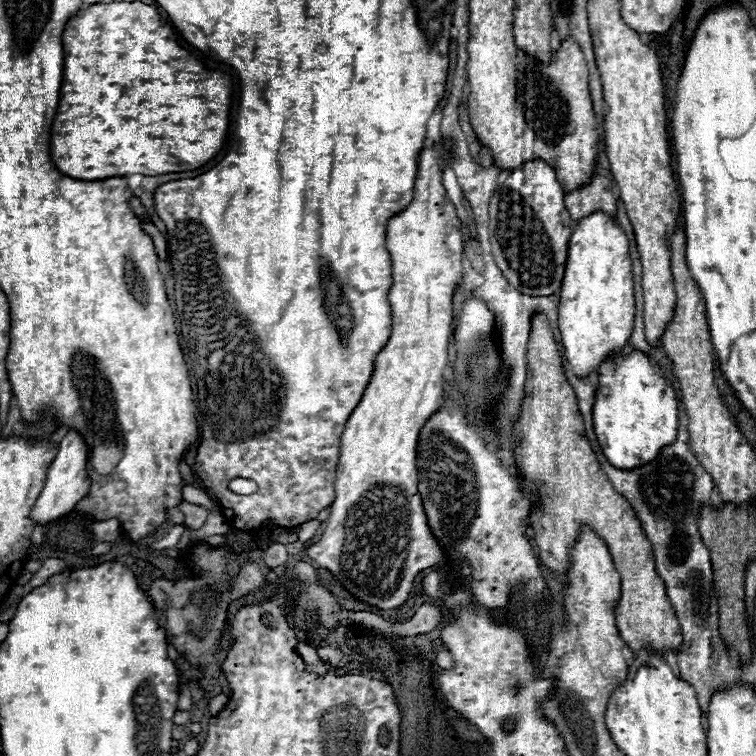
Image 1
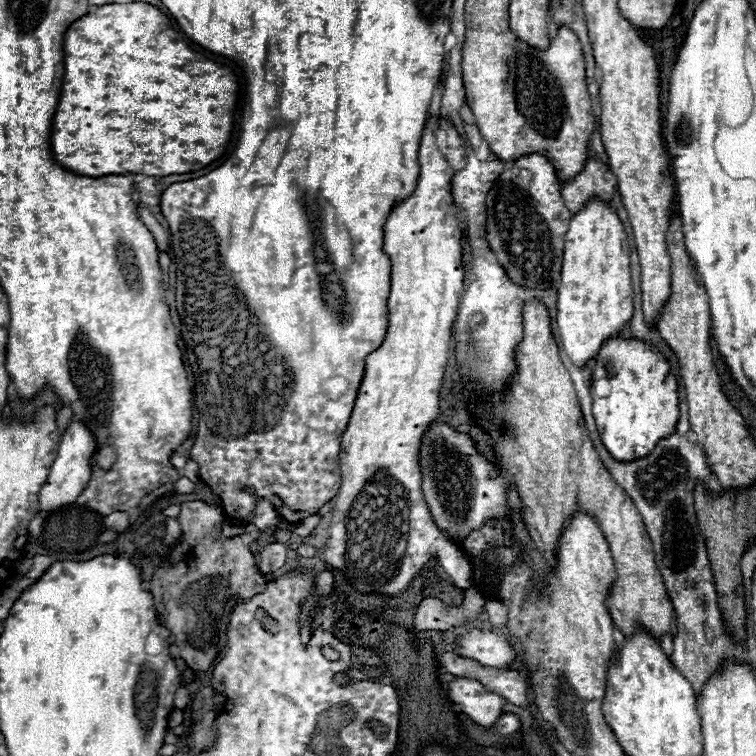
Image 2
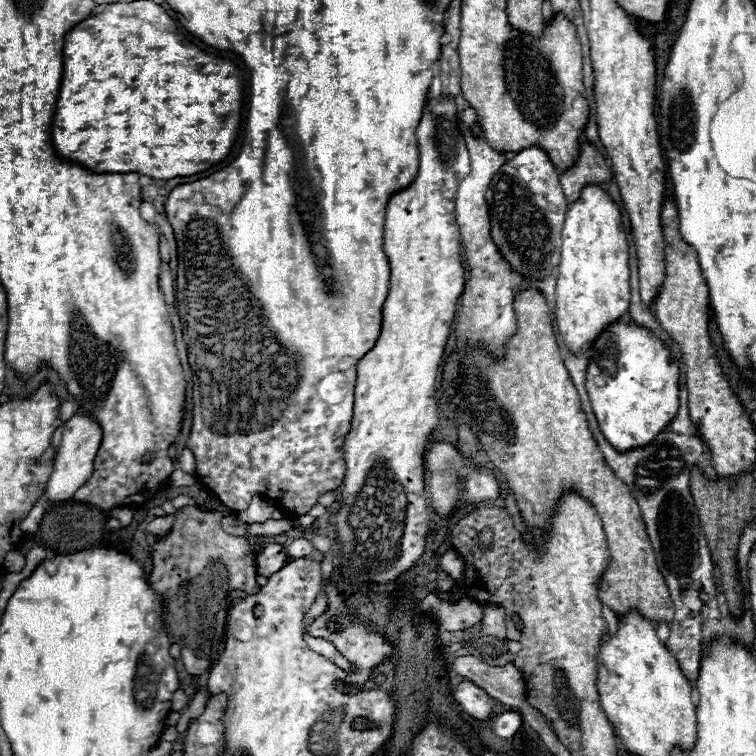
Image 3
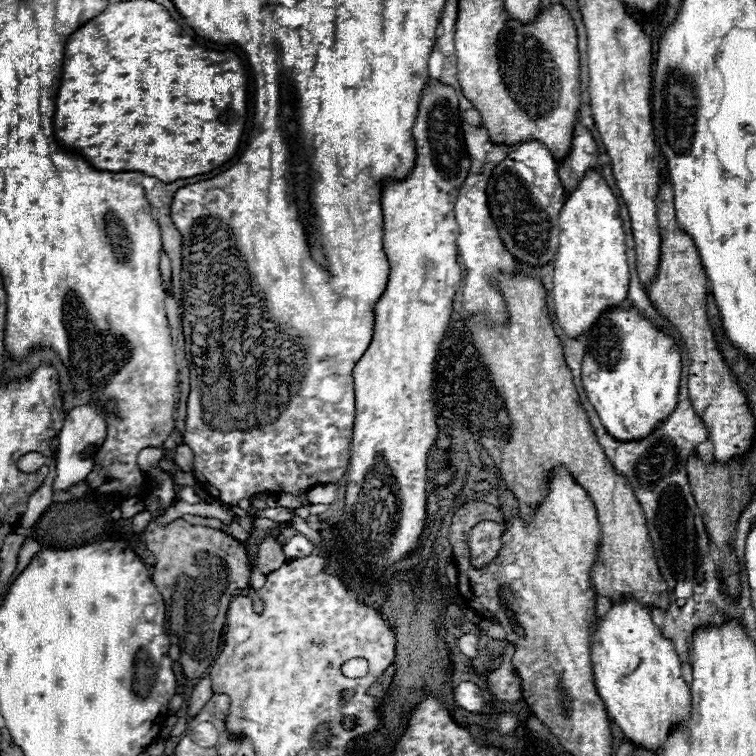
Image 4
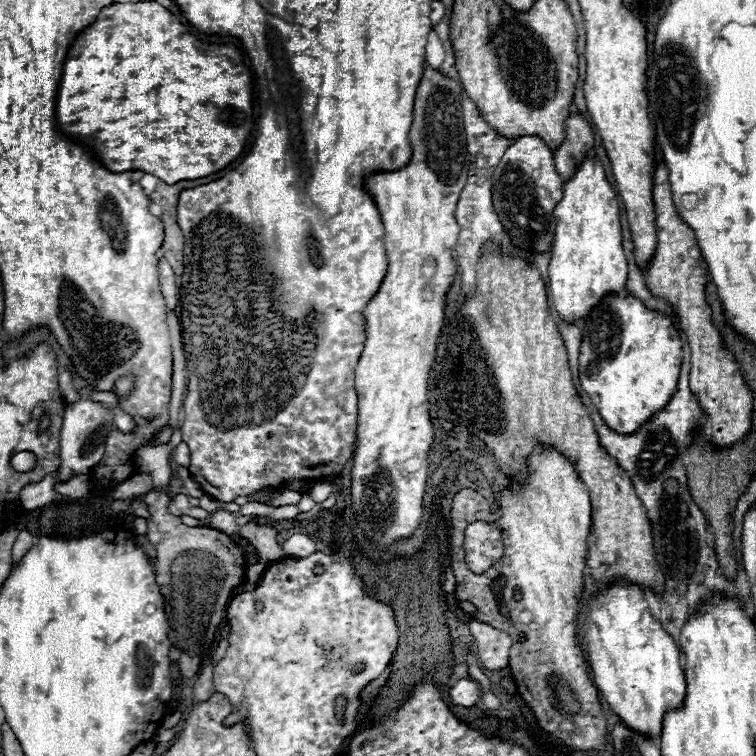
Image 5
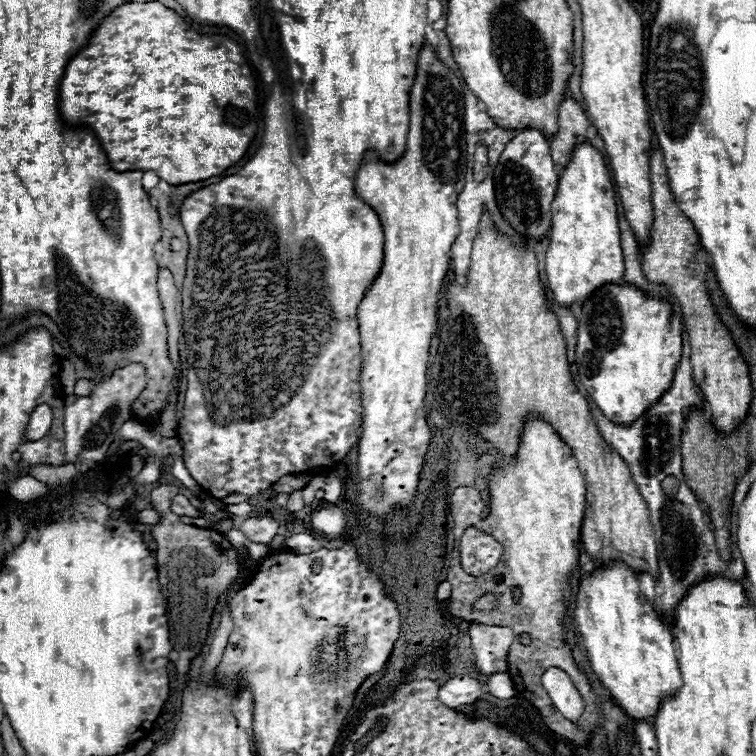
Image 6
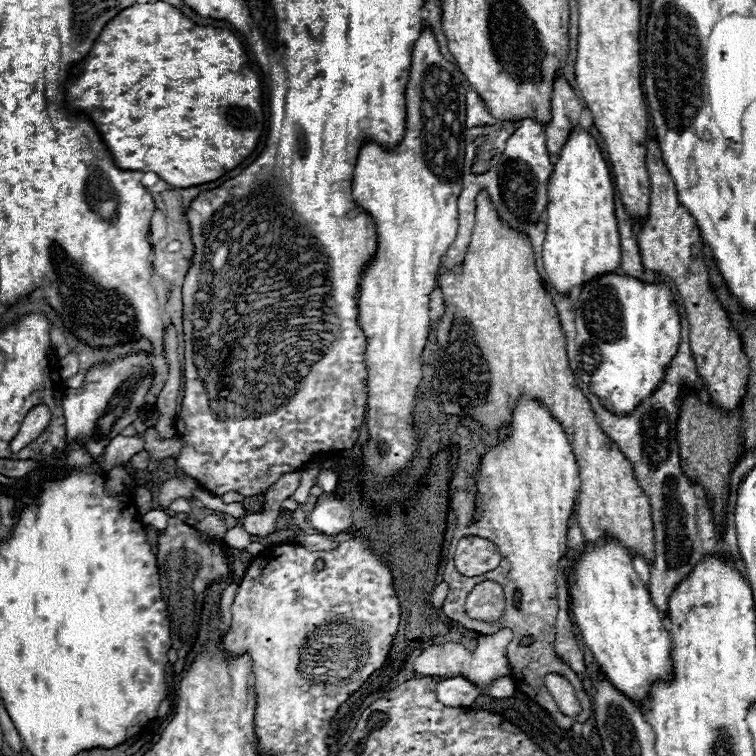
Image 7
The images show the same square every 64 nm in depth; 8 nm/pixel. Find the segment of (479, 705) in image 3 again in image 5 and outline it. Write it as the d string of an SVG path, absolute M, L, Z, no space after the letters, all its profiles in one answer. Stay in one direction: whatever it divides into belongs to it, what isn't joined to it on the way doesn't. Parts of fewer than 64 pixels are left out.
M460 680L456 686L450 688L450 700L452 704L456 706L464 706L464 708L470 708L470 706L476 706L478 700L480 700L480 688L474 680Z

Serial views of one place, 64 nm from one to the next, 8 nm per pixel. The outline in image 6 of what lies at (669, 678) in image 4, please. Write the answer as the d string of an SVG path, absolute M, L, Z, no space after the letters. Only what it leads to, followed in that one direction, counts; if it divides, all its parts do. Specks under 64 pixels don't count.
M624 564L598 568L578 582L574 620L594 674L632 720L656 720L664 698L682 688L674 636L642 594L638 578Z

